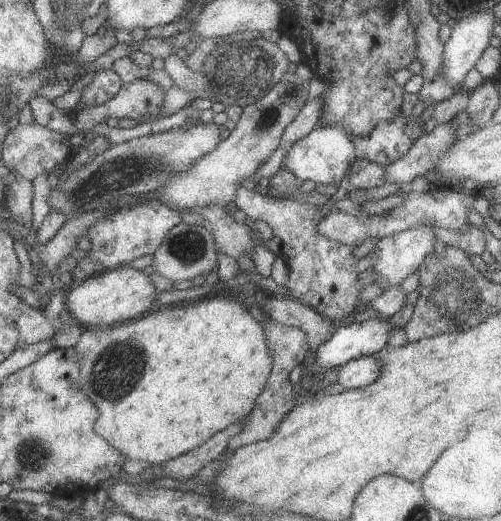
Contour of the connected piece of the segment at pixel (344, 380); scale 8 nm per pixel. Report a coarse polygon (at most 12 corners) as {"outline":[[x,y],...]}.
{"outline":[[349,360],[338,369],[347,390],[371,385],[381,377],[381,360]]}

